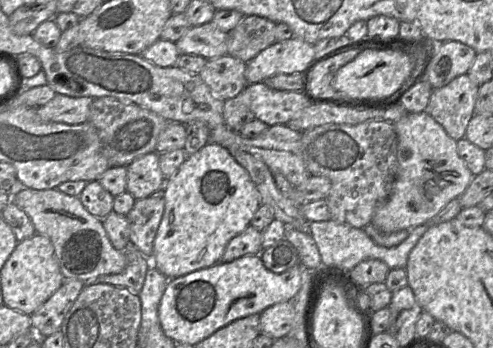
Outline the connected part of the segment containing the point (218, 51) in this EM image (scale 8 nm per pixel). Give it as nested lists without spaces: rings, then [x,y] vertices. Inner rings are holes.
[[[210,22],[192,26],[175,44],[179,54],[197,55],[210,60],[227,55],[227,37],[228,33]]]

